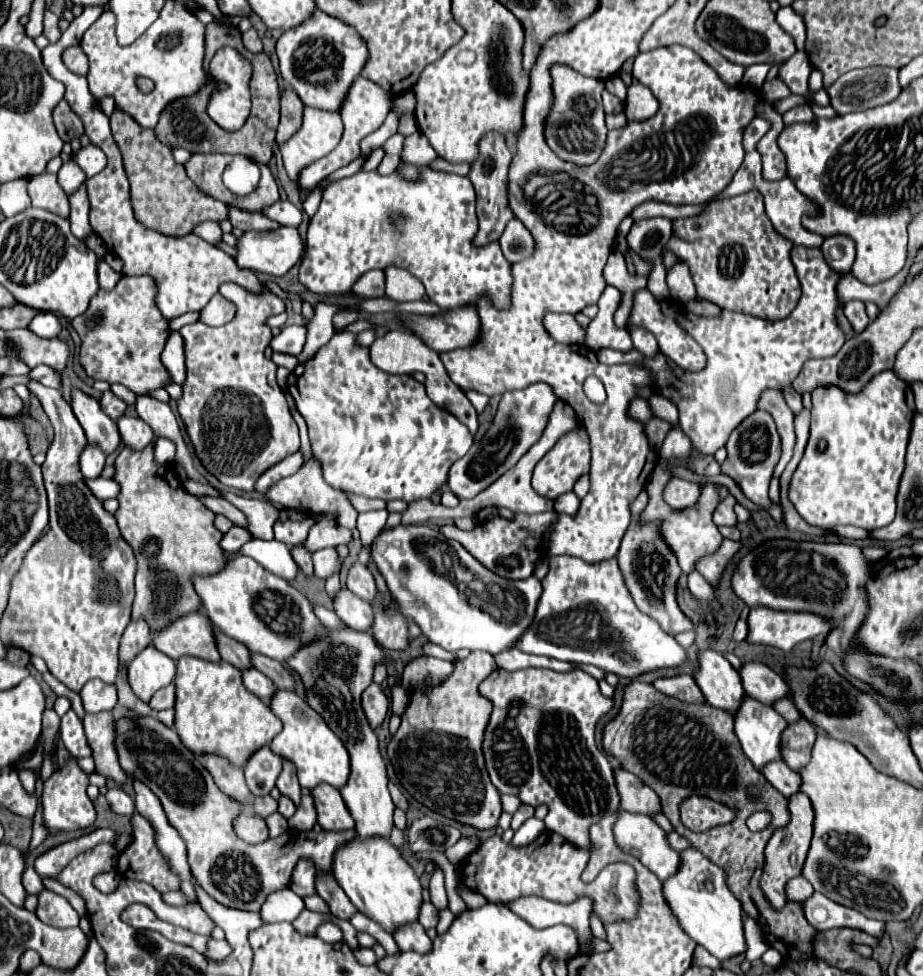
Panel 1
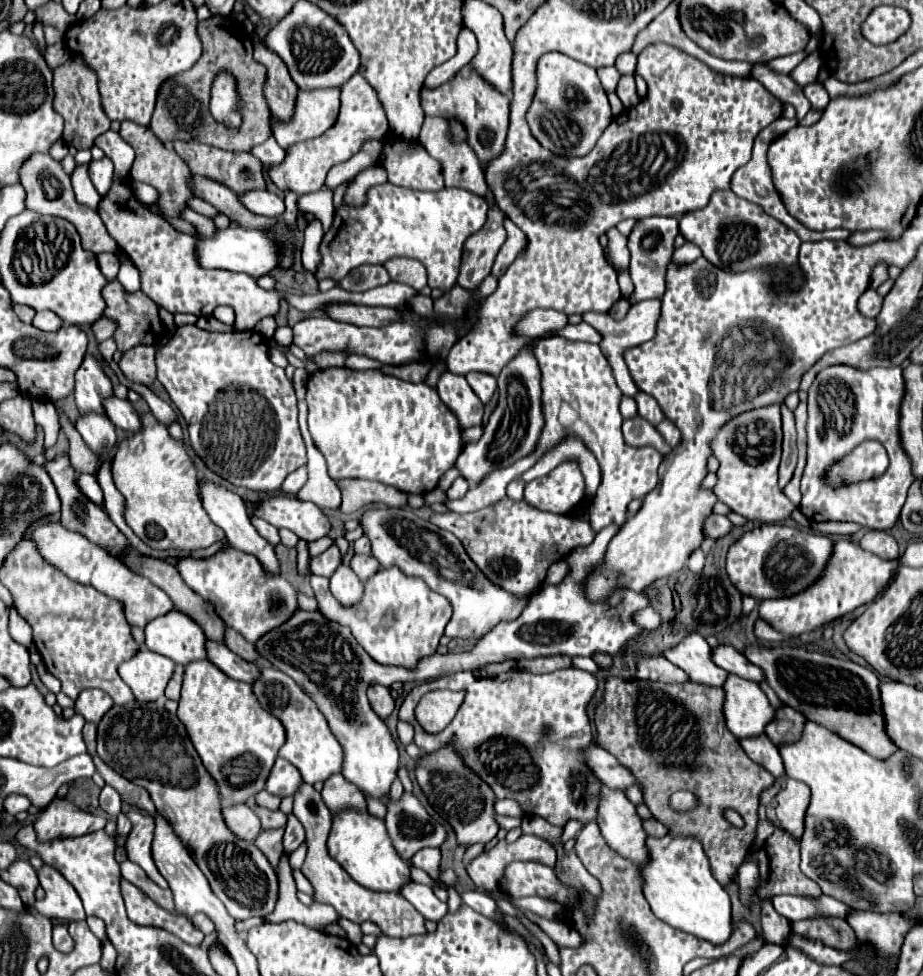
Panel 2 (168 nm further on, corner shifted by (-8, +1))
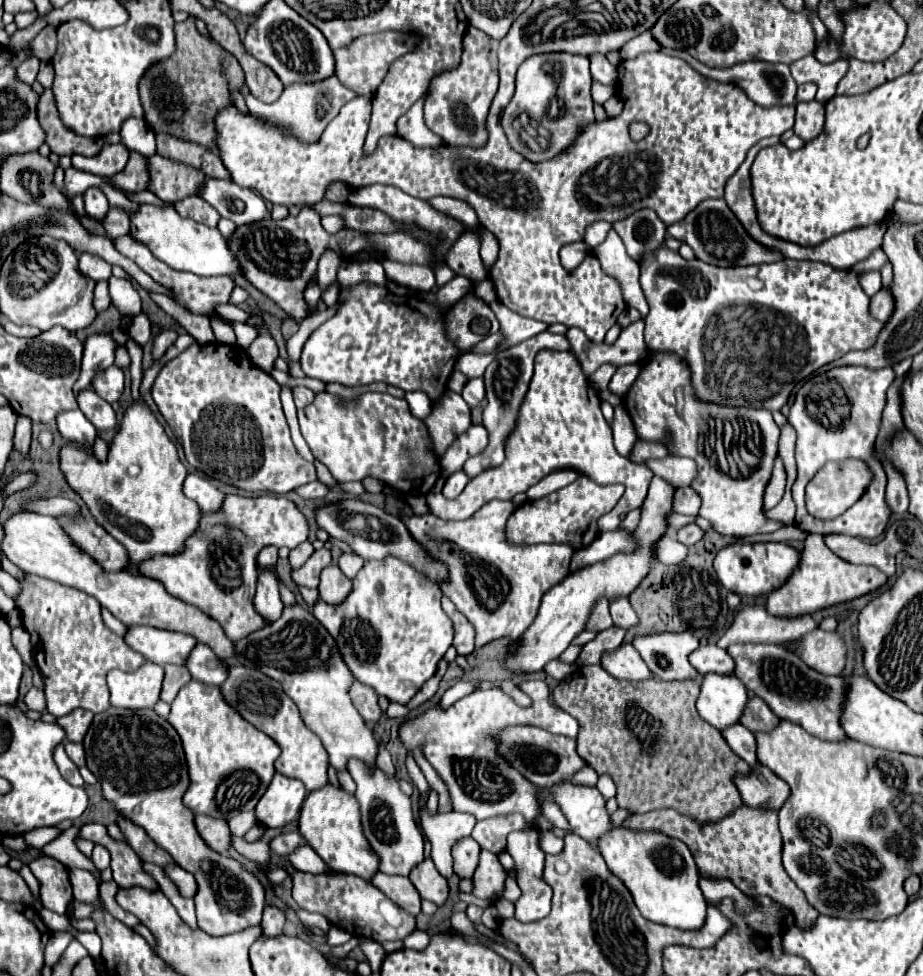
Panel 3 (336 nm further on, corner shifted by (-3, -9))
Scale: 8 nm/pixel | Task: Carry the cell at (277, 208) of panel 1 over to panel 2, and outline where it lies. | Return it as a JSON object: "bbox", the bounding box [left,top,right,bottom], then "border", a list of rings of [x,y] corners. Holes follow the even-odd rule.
{"bbox":[238,190,284,218],"border":[[[248,190],[244,194],[238,194],[238,200],[244,204],[244,208],[260,216],[280,218],[284,214],[284,200],[268,190]]]}

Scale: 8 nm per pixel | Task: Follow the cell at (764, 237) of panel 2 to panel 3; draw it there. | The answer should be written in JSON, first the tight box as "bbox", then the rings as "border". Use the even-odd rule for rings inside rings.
{"bbox":[667,200,783,268],"border":[[[703,200],[693,212],[689,212],[689,216],[685,216],[677,224],[671,224],[667,228],[667,234],[671,234],[683,244],[689,244],[699,260],[721,268],[753,266],[753,264],[783,260],[779,252],[771,252],[771,248],[763,248],[763,244],[751,240],[749,232],[743,228],[743,224],[739,224],[737,216],[729,210],[725,200]]]}

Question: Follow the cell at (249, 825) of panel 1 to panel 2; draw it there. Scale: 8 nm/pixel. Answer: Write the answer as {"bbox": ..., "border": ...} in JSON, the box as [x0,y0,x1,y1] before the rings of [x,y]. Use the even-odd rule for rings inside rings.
{"bbox":[222,804,260,840],"border":[[[246,804],[240,806],[224,806],[222,818],[226,826],[242,840],[254,840],[260,832],[260,820],[256,818],[254,810]]]}

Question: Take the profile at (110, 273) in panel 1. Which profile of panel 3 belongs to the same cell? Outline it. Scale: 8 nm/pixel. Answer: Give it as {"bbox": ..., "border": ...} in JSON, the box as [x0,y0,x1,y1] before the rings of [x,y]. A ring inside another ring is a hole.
{"bbox":[79,254,111,282],"border":[[[81,254],[79,256],[79,270],[87,276],[87,278],[91,278],[91,280],[95,280],[95,282],[99,282],[99,280],[109,280],[111,278],[111,264],[107,264],[103,258],[99,258],[99,256],[95,256],[95,254]]]}

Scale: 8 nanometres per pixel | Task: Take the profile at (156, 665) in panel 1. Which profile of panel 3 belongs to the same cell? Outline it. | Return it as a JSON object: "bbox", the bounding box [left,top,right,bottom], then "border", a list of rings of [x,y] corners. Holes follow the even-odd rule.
{"bbox":[107,662,163,708],"border":[[[145,662],[135,672],[111,670],[107,674],[107,686],[111,690],[111,704],[117,708],[153,708],[159,700],[163,684],[163,668]]]}

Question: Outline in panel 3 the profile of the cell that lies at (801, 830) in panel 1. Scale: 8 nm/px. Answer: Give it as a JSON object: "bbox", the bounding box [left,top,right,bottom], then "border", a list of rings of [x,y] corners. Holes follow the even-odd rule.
{"bbox":[735,764,791,812],"border":[[[763,764],[751,768],[749,776],[737,776],[735,784],[739,788],[745,806],[771,808],[773,812],[783,808],[791,790],[779,776],[771,774],[771,770],[765,768]]]}

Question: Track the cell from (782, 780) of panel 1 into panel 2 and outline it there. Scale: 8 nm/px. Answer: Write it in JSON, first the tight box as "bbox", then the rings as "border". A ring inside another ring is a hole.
{"bbox":[740,734,786,778],"border":[[[764,734],[752,736],[752,738],[742,738],[742,740],[740,740],[740,746],[744,748],[744,752],[746,752],[754,762],[758,762],[758,764],[764,766],[768,772],[772,772],[772,776],[780,778],[780,776],[786,774],[784,764],[780,762],[780,754],[778,754],[776,744],[772,744],[772,740],[766,738]]]}

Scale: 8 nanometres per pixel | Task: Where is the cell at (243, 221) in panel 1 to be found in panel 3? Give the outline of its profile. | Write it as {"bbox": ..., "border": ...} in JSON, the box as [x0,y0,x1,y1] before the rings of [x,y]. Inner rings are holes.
{"bbox":[147,154,205,202],"border":[[[159,154],[147,158],[151,172],[149,190],[155,192],[161,200],[177,202],[187,196],[199,196],[199,184],[203,184],[205,174],[189,168],[185,164],[177,164]]]}

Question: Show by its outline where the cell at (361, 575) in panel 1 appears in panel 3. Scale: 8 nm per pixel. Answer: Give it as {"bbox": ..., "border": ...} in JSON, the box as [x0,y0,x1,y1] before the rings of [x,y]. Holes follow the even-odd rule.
{"bbox":[339,554,365,580],"border":[[[341,554],[341,558],[339,558],[339,568],[343,570],[343,574],[349,580],[355,578],[355,574],[359,572],[359,568],[363,568],[363,564],[365,564],[365,560],[357,554]]]}

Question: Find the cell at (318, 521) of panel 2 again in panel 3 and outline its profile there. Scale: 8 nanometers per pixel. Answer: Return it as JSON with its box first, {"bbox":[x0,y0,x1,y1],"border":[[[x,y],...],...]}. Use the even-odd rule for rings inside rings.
{"bbox":[139,494,307,642],"border":[[[273,494],[257,498],[227,496],[221,514],[201,518],[201,526],[197,534],[187,540],[185,552],[177,556],[149,558],[139,564],[139,572],[163,582],[171,596],[203,610],[207,616],[211,616],[225,628],[229,640],[239,642],[247,638],[251,632],[269,626],[269,622],[265,622],[253,606],[257,580],[257,552],[268,545],[295,548],[301,542],[305,542],[307,536],[307,518],[289,498]]]}

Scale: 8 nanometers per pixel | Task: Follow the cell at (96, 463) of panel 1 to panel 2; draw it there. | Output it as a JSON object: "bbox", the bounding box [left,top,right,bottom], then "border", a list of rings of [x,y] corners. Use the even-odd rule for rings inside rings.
{"bbox":[74,412,116,454],"border":[[[96,412],[78,414],[78,418],[74,420],[74,426],[80,432],[82,440],[88,444],[88,448],[96,454],[102,454],[112,444],[116,444],[114,426],[104,414],[96,414]]]}

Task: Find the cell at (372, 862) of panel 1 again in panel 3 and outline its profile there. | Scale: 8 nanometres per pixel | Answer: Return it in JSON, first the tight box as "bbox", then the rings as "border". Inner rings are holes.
{"bbox":[299,784,379,882],"border":[[[327,784],[325,788],[309,792],[299,814],[299,832],[321,856],[321,860],[335,872],[349,872],[371,882],[379,870],[379,854],[367,844],[359,804],[355,796],[349,796],[343,788],[333,788]]]}

